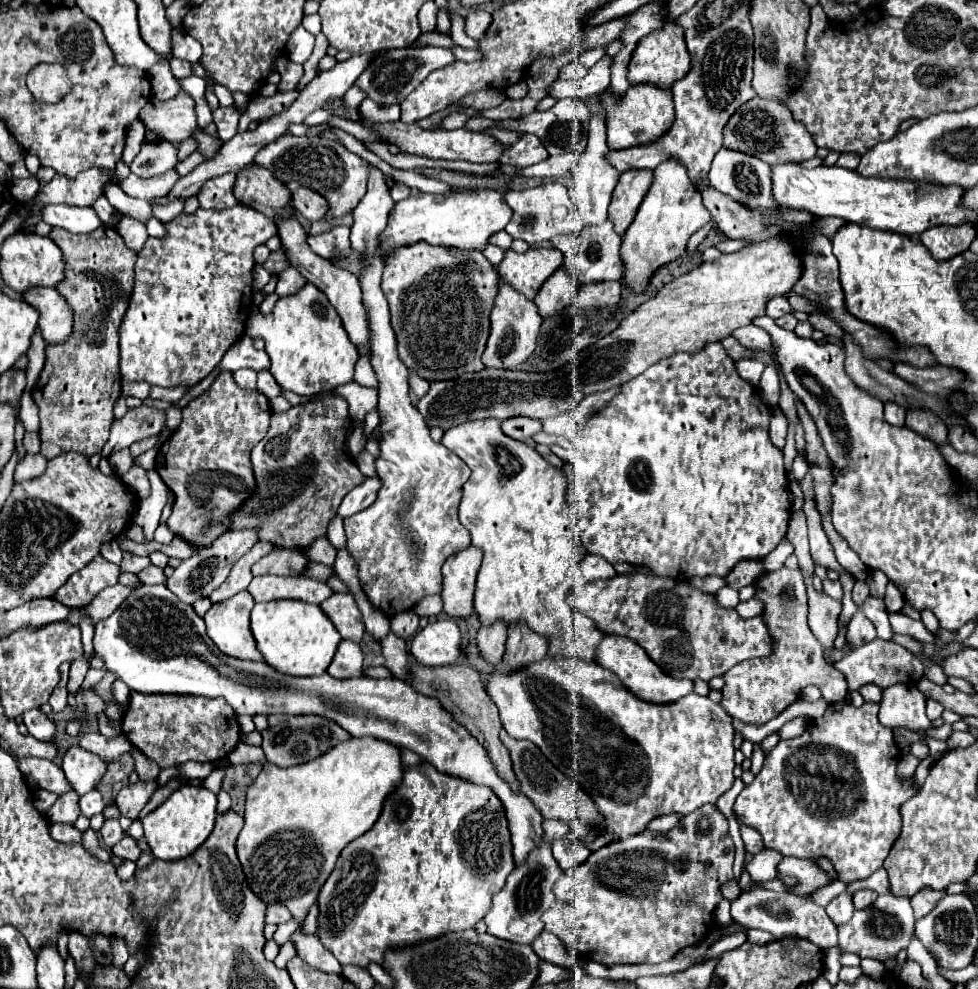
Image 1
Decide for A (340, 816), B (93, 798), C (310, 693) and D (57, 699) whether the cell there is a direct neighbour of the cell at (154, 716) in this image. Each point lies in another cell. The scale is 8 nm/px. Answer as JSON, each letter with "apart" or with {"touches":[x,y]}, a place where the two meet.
{"A":{"touches":[233,748]},"B":"apart","C":{"touches":[189,694]},"D":"apart"}

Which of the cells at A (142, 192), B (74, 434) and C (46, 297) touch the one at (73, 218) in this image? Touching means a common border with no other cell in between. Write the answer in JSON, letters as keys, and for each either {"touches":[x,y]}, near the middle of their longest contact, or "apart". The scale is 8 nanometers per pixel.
{"A":"apart","B":{"touches":[76,233]},"C":"apart"}

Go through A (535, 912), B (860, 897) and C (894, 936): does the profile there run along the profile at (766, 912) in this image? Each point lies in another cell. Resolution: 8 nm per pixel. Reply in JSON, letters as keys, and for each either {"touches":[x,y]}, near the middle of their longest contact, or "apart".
{"A":"apart","B":"apart","C":{"touches":[837,936]}}

